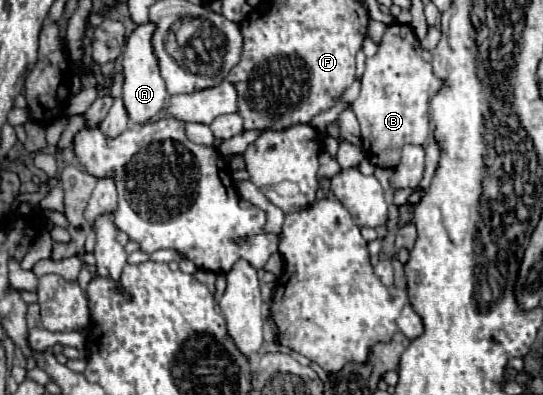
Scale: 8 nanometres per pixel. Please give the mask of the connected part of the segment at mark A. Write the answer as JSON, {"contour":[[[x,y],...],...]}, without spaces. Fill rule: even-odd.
{"contour":[[[152,23],[136,27],[132,31],[132,35],[128,37],[128,41],[126,41],[124,59],[122,59],[122,67],[124,67],[122,99],[124,99],[124,107],[128,111],[128,119],[134,125],[142,125],[142,123],[150,121],[152,117],[156,117],[164,109],[164,105],[168,101],[166,83],[160,77],[158,59],[156,59],[154,49],[152,49],[152,33],[154,33],[154,25]]]}

